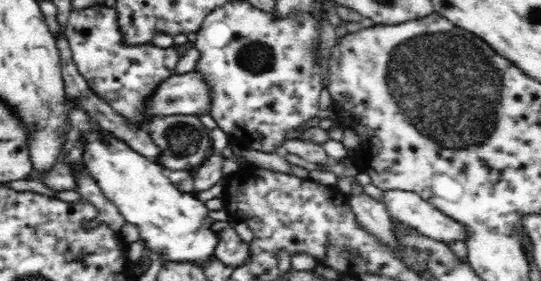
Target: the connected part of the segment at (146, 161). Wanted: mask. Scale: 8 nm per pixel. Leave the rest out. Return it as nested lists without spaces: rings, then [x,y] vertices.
[[[105,129],[86,130],[80,138],[81,162],[87,173],[95,179],[100,191],[117,207],[124,220],[138,227],[141,238],[148,248],[151,248],[154,256],[159,254],[164,260],[197,261],[201,265],[207,258],[213,256],[215,237],[210,229],[213,220],[208,217],[204,203],[199,201],[194,193],[177,190],[163,167]]]

